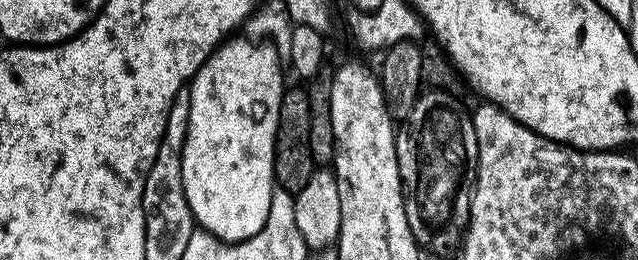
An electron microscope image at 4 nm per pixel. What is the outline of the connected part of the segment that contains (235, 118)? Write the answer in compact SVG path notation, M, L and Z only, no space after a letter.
M235 39L224 41L216 47L214 53L201 65L201 69L192 77L189 84L191 92L191 108L189 109L189 121L185 133L185 145L181 153L181 181L185 189L185 201L189 201L189 209L193 213L196 224L202 230L207 231L216 239L225 243L239 243L242 239L253 237L261 233L265 221L269 217L271 208L271 193L276 190L275 182L275 134L277 133L277 117L281 109L281 97L285 90L283 84L283 71L278 51L274 46L262 47L251 39Z

